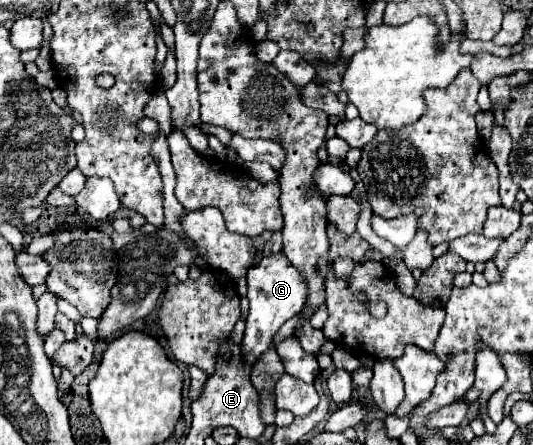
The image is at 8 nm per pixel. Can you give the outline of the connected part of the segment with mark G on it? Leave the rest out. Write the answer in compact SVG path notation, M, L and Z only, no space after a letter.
M282 251L270 257L262 257L260 263L248 269L248 299L250 311L246 317L246 333L242 339L242 357L254 363L270 345L278 329L294 315L298 315L306 303L306 277L298 271Z

